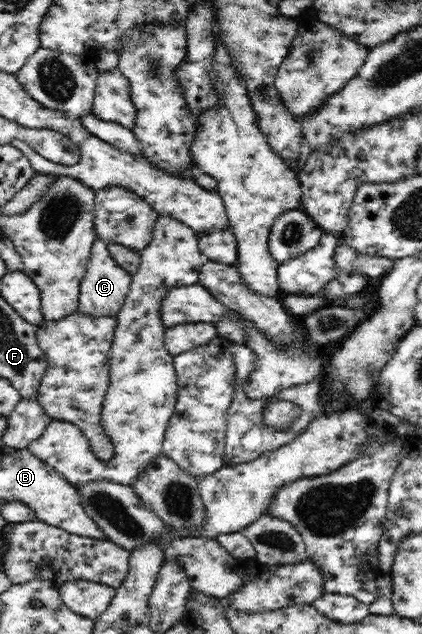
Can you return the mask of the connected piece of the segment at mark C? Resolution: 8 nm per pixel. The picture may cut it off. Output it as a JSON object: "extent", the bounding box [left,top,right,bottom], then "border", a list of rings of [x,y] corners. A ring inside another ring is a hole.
{"extent":[79,232,133,316],"border":[[[96,232],[85,276],[81,282],[79,311],[95,316],[117,316],[127,293],[130,291],[132,278],[133,275],[127,269],[117,265],[115,260],[113,260],[113,257],[109,254],[108,244],[100,236],[97,236]]]}

